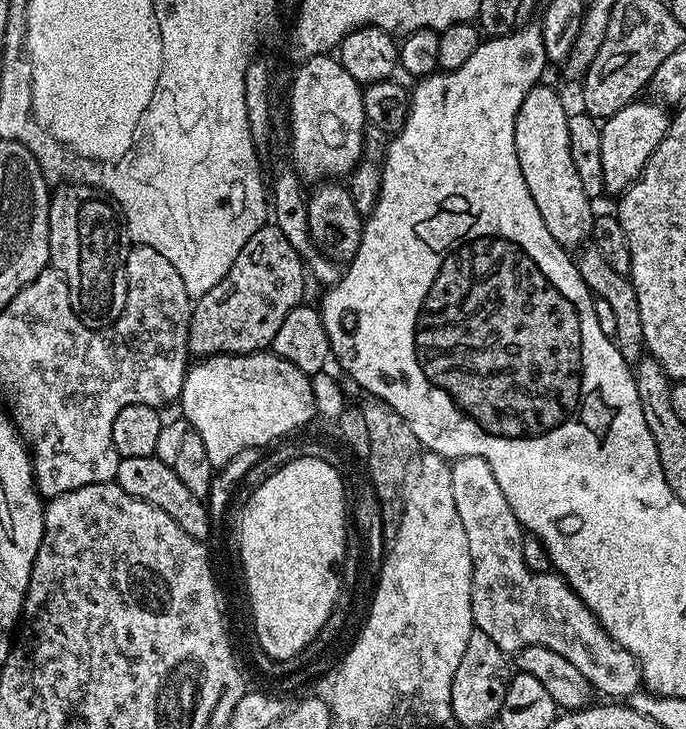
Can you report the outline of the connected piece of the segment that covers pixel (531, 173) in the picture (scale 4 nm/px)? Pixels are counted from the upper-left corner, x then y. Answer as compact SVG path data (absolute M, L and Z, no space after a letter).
M541 82L529 92L524 93L524 101L514 122L514 142L516 143L520 169L526 178L526 186L542 214L546 230L550 230L550 234L559 244L569 246L568 244L574 243L579 236L584 235L585 237L588 233L591 233L594 219L593 201L586 194L586 190L582 190L582 182L578 178L578 170L574 166L574 158L570 152L569 109L564 109L559 94L554 89L547 88L546 84Z

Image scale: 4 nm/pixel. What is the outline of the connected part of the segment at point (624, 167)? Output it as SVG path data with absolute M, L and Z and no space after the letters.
M640 103L628 104L600 124L605 193L623 193L635 180L640 179L646 162L652 157L654 150L668 132L669 113L664 113L659 108L659 106L661 107L659 103L656 103L657 105Z

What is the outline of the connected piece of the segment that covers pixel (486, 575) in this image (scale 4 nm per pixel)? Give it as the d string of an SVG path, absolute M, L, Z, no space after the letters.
M471 454L457 459L451 465L454 506L458 506L458 518L462 518L462 530L466 530L466 542L472 559L472 623L493 640L505 654L519 654L525 648L548 648L560 654L566 662L573 663L585 675L597 693L631 698L642 688L640 661L629 648L623 648L600 625L595 614L572 591L572 585L555 571L532 572L523 560L523 535L519 518L514 514L502 486L489 466L480 456Z

